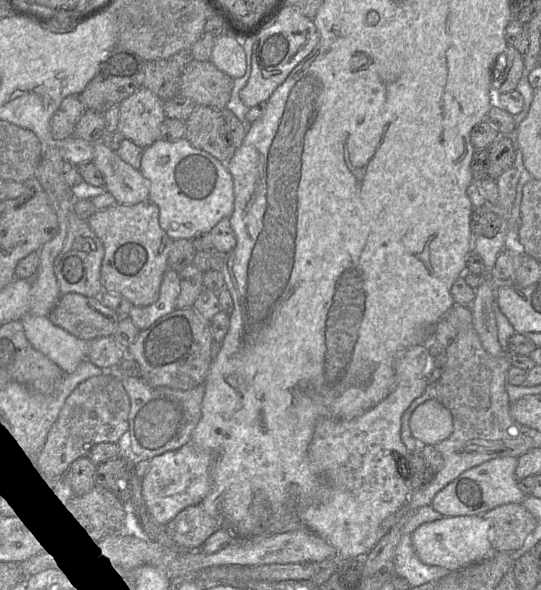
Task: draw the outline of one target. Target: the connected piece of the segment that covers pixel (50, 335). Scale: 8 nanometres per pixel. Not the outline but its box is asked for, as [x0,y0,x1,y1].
[20,312,90,373]

